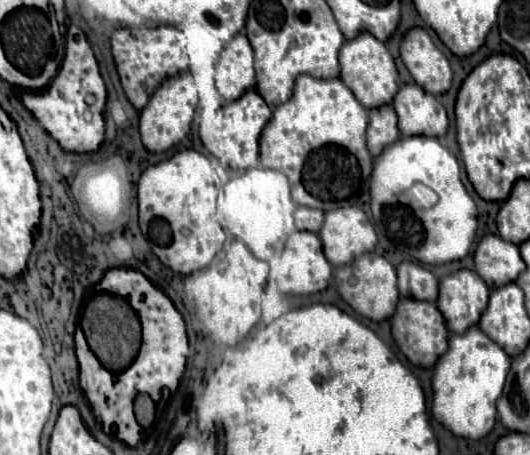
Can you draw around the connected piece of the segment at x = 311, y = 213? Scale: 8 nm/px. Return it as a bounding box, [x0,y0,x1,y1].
[294,206,324,232]

